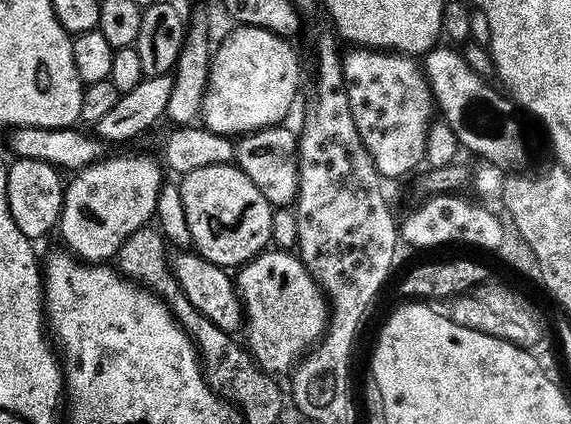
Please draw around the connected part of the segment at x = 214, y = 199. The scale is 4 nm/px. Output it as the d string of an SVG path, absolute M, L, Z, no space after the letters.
M237 165L213 166L200 168L200 172L185 175L180 182L184 212L188 212L188 228L192 232L193 249L201 254L204 260L223 268L241 268L247 266L253 258L266 253L273 236L273 216L275 207L264 200L264 192L248 180L243 170Z

